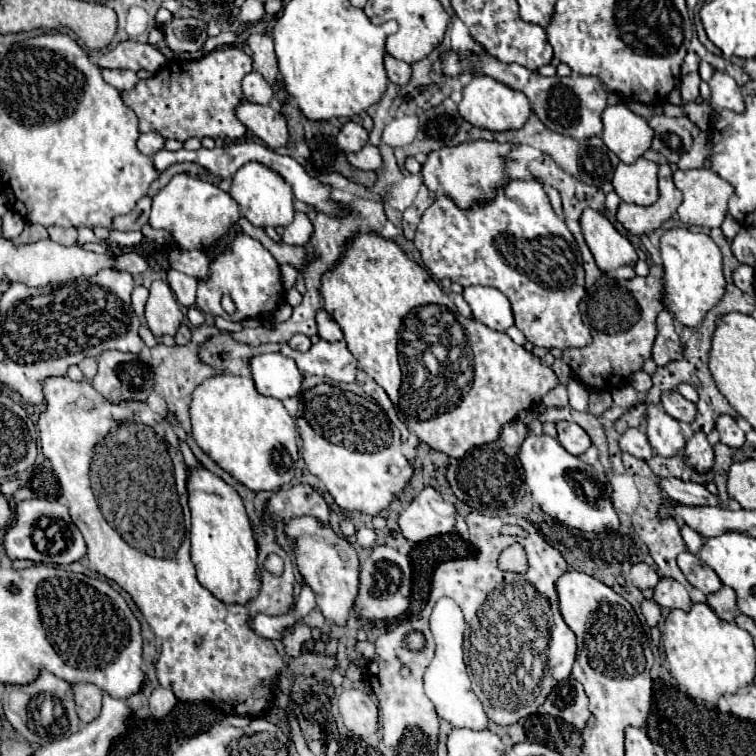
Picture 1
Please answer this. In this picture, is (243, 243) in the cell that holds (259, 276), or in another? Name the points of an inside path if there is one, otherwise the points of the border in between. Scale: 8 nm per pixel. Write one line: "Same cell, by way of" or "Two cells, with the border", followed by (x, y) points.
Same cell, by way of (254, 280)

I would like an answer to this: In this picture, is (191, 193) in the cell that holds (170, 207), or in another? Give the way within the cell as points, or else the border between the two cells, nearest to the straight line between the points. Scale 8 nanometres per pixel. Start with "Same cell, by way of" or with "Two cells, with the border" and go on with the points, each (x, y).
Same cell, by way of (179, 195)

